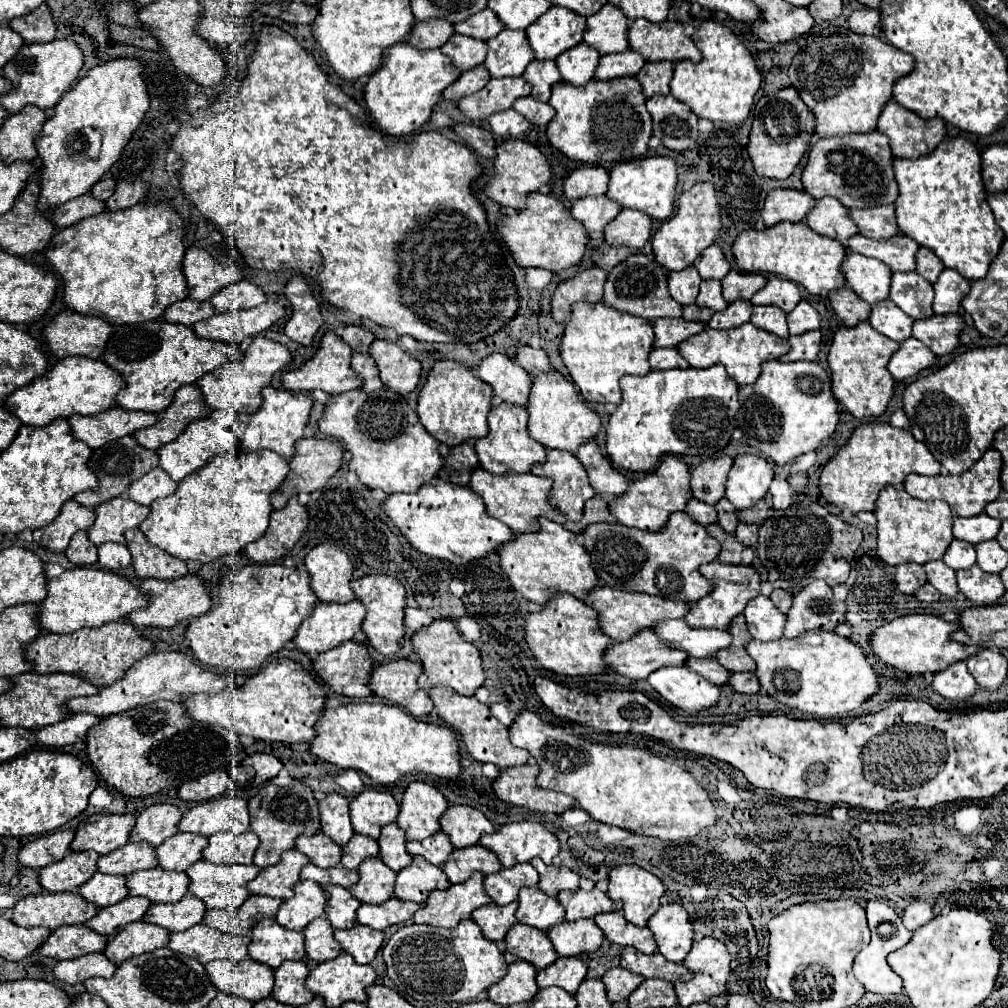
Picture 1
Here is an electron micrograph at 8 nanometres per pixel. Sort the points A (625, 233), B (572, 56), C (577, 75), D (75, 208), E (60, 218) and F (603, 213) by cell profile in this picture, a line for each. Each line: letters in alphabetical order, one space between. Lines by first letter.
A
B C
D E
F

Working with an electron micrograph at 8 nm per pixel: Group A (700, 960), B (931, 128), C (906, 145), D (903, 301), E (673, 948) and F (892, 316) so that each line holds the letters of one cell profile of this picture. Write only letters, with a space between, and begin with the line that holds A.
A
B C
D
E
F

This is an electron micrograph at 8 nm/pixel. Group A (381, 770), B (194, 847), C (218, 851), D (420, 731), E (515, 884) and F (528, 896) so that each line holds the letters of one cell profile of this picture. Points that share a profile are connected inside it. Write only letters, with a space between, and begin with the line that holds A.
A D
B
C
E
F

